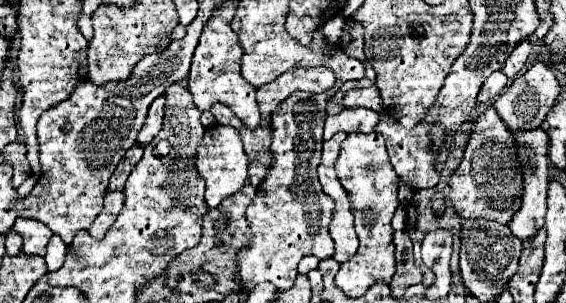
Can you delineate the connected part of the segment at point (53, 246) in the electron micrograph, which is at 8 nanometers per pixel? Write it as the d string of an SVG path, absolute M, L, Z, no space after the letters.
M53 235L49 239L49 245L47 245L47 255L45 255L45 263L49 267L49 271L57 271L63 261L65 261L65 251L67 251L67 245L63 243L63 239L59 239L59 235Z

